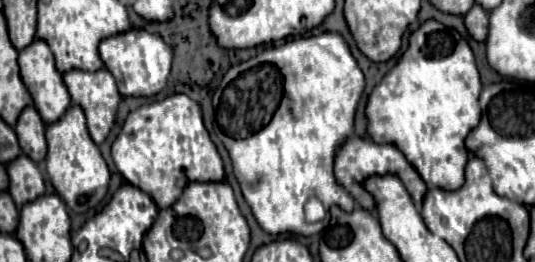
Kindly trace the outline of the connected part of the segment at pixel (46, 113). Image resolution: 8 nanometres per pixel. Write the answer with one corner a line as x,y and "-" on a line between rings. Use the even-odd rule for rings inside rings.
33,40
27,48
19,50
19,58
17,58
17,64
19,64
19,72
21,72
21,78
33,98
33,104
39,112
39,116
43,118
45,124
51,124
51,122
57,122
65,110
69,108
71,104
71,98
67,94
67,88
63,86
63,78
61,74
55,70
55,58
49,50
49,46
43,42
43,40

